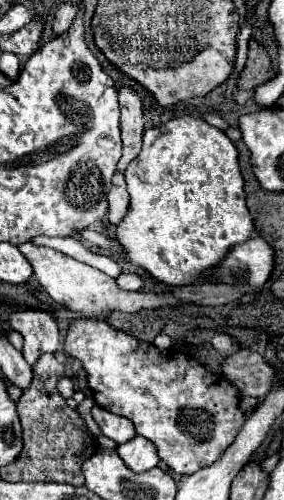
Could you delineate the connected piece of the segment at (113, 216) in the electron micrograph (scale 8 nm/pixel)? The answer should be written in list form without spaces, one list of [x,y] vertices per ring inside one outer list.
[[[115,171],[113,175],[113,185],[109,189],[109,223],[117,225],[123,215],[127,213],[127,203],[129,203],[129,193],[127,193],[127,185],[125,185],[125,177],[121,171]]]

